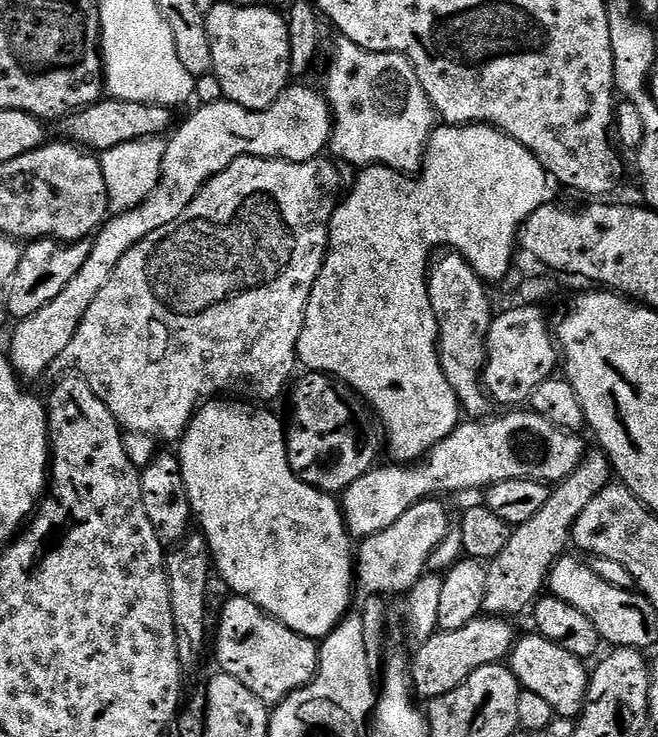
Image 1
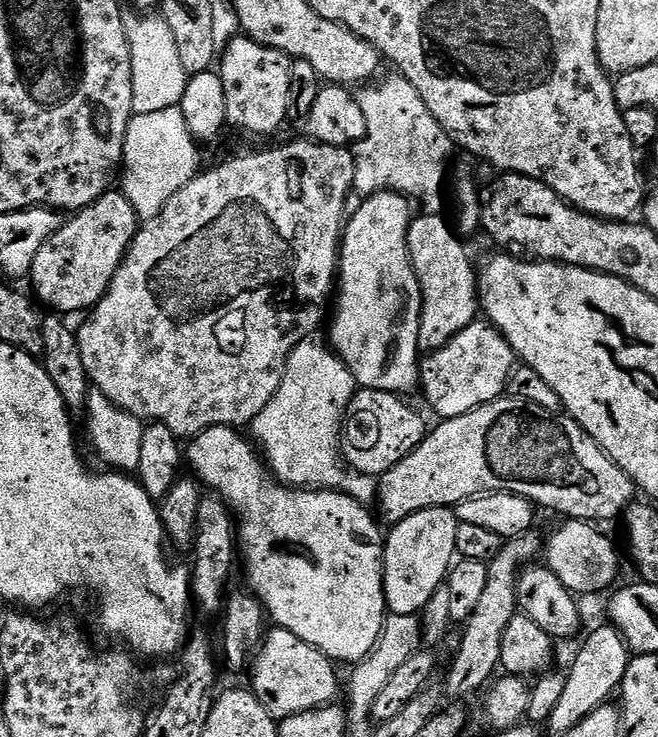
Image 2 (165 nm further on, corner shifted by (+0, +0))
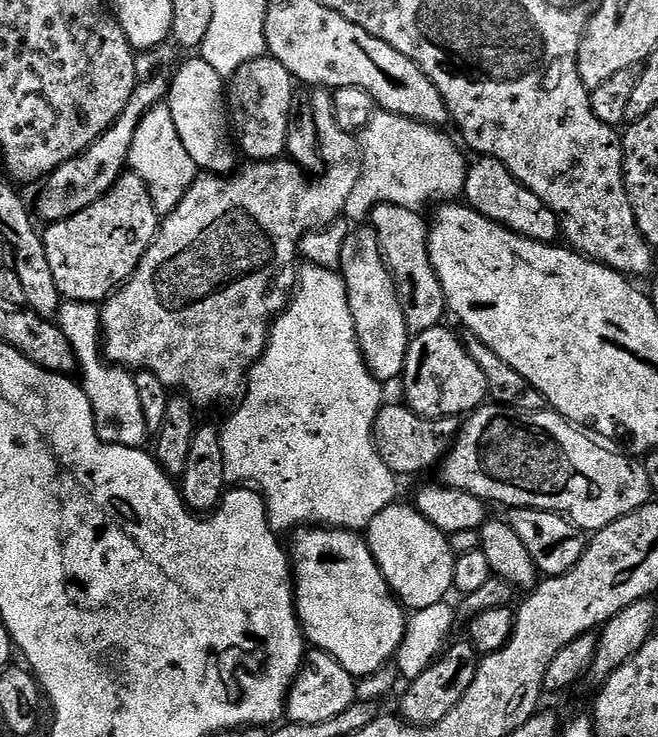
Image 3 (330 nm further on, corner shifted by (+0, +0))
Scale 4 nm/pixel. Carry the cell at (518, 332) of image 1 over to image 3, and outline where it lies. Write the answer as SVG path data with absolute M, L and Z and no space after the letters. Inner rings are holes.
M444 326L426 328L411 341L409 361L416 364L416 373L408 384L407 407L419 416L429 418L464 418L485 403L484 395L490 392L485 369L464 349L464 344Z

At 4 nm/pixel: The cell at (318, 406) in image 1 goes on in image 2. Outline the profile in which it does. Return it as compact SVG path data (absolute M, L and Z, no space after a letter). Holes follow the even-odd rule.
M360 388L353 394L340 426L340 454L352 471L379 478L406 458L408 452L414 451L428 435L430 424L404 400L407 399L397 393L373 388Z

